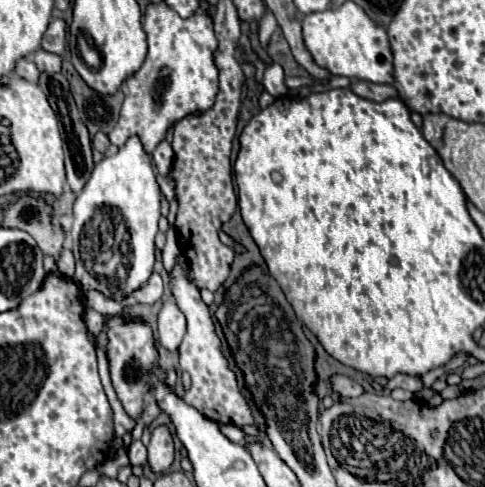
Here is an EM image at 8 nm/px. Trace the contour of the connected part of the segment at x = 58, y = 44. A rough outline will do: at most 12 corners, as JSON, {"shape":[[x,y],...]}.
{"shape":[[54,18],[44,32],[42,48],[62,54],[66,22]]}

